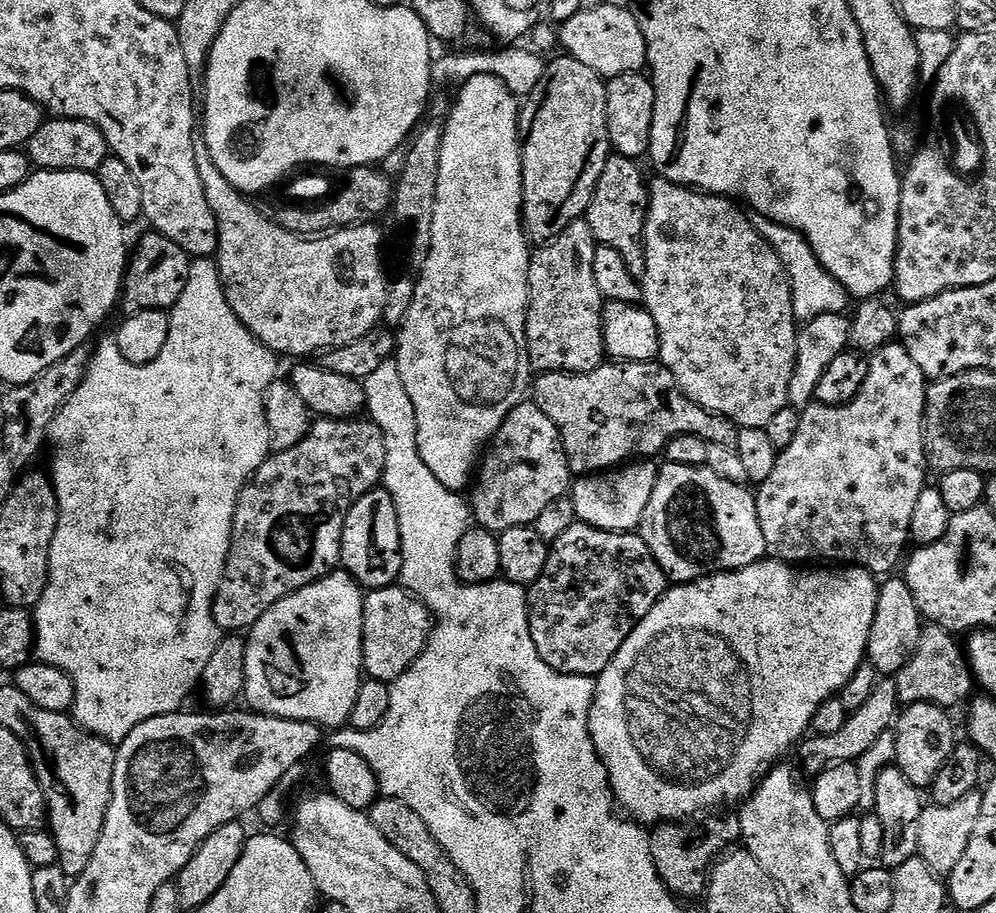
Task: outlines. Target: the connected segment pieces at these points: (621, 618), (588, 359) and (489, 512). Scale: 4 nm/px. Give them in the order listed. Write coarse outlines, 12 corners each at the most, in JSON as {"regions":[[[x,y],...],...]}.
{"regions":[[[579,522],[527,589],[542,662],[599,676],[669,584]],[[587,219],[531,253],[537,373],[605,363]],[[536,403],[483,453],[471,515],[497,534],[535,525],[569,491],[554,422]]]}

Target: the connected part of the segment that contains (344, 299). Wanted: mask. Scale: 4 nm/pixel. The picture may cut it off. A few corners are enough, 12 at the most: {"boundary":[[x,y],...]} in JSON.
{"boundary":[[194,158],[242,326],[312,358],[383,321],[375,223],[315,238]]}

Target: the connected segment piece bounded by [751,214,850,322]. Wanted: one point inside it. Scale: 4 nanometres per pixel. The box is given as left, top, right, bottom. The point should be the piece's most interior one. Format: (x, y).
(815, 292)

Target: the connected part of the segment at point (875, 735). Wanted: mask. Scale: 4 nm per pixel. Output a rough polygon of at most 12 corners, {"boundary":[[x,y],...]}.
{"boundary":[[877,679],[834,734],[799,745],[808,778],[856,762],[893,727],[895,679]]}

